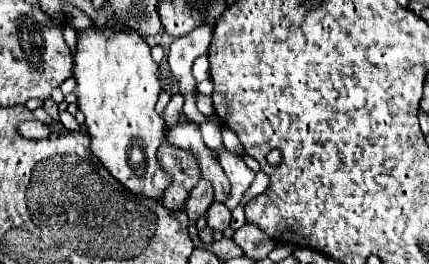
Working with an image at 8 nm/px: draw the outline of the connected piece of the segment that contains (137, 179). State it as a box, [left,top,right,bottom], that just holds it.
[73,27,171,201]

